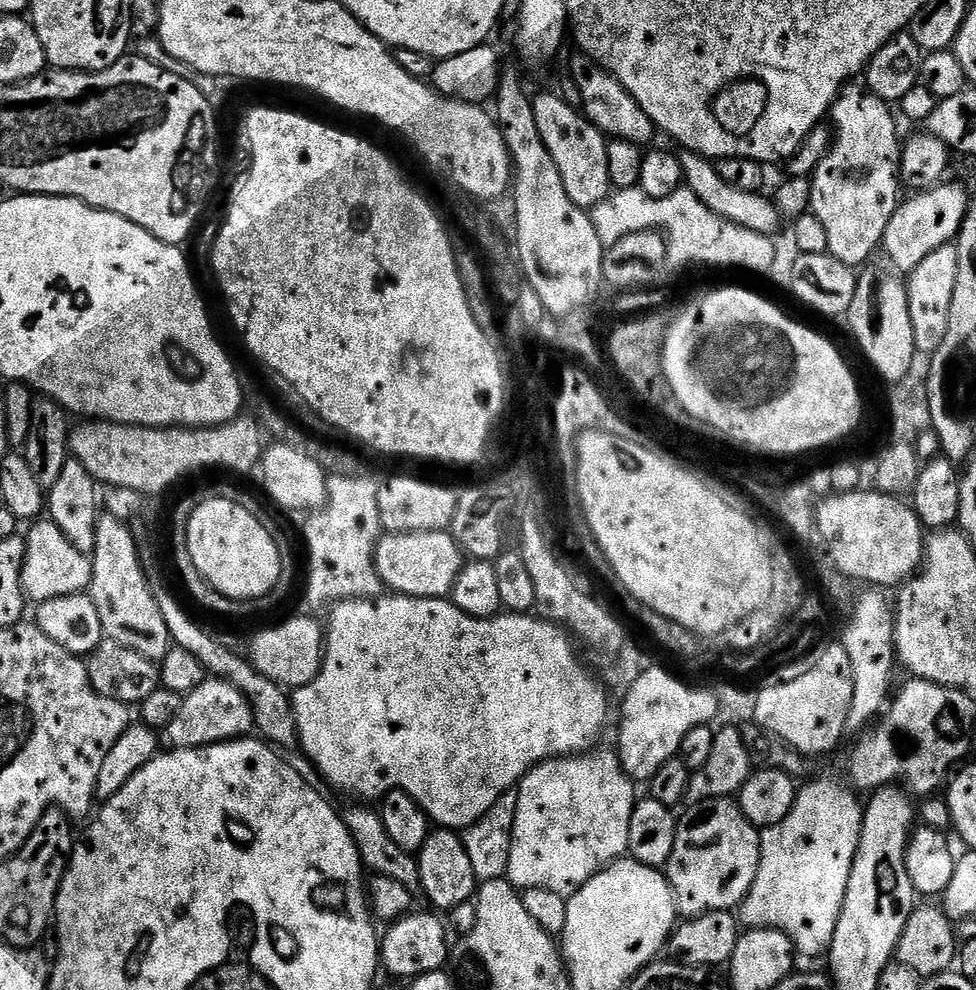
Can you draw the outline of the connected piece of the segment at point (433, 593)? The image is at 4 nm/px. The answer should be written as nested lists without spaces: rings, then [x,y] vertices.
[[[448,530],[393,532],[381,535],[376,541],[376,569],[385,589],[402,596],[420,596],[423,600],[447,597],[465,563],[464,553]]]

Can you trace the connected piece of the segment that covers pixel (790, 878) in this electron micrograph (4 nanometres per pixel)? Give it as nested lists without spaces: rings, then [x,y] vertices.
[[[816,780],[799,789],[794,806],[782,822],[760,832],[758,874],[738,909],[738,920],[745,929],[777,928],[790,938],[793,949],[804,956],[823,957],[832,946],[834,930],[842,914],[850,870],[860,845],[864,808],[859,795],[840,780]]]

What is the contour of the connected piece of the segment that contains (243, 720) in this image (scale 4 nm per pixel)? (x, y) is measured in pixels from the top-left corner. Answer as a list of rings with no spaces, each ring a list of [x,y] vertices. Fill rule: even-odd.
[[[206,678],[202,686],[184,697],[178,714],[174,714],[170,726],[162,730],[165,749],[204,748],[208,744],[222,744],[225,740],[238,740],[253,731],[252,708],[243,694],[228,680]]]

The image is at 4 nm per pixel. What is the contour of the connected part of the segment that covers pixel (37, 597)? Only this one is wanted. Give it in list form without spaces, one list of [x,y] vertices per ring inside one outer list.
[[[40,518],[31,525],[24,536],[26,554],[22,566],[22,590],[33,605],[39,606],[50,598],[81,595],[92,582],[92,562],[85,553],[75,548],[66,534],[47,518]]]

